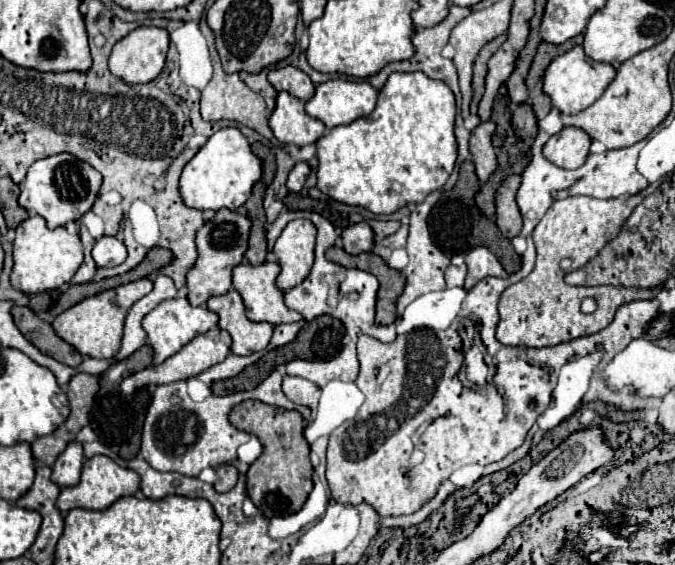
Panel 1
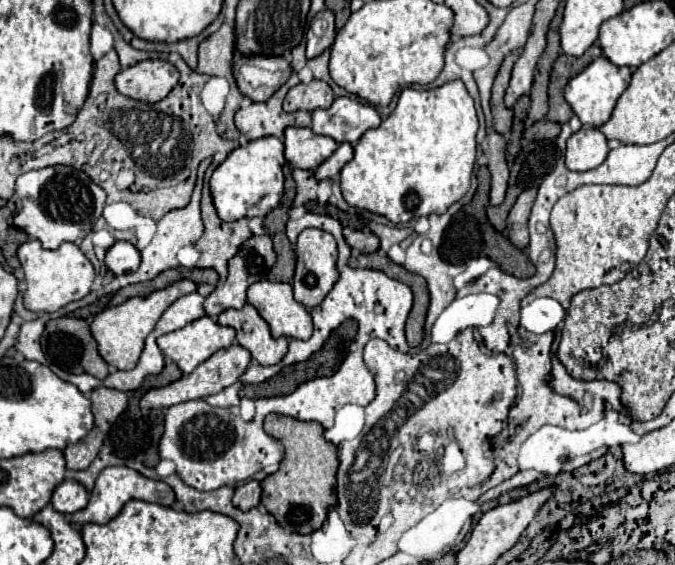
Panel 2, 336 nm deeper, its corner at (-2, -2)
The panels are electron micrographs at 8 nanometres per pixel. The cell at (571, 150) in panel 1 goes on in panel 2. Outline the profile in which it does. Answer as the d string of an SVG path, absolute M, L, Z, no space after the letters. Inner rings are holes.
M584 126L568 138L566 166L576 172L592 170L604 162L608 150L606 136L594 126Z

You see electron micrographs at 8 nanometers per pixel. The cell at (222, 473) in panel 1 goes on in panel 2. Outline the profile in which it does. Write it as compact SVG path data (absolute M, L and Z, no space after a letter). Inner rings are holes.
M248 480L240 486L236 486L232 502L234 502L236 508L242 508L242 510L254 508L260 502L260 484L258 484L258 480Z

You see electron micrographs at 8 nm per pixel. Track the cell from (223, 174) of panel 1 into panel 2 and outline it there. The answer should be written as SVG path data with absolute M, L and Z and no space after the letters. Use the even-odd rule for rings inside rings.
M266 136L262 140L252 140L246 146L234 148L210 176L210 192L218 216L224 222L234 222L238 218L250 216L264 218L282 198L284 192L282 166L284 166L284 144L280 138Z

